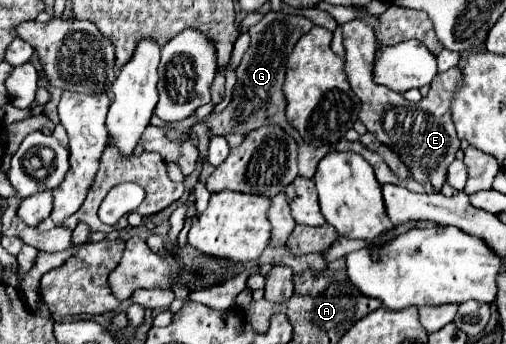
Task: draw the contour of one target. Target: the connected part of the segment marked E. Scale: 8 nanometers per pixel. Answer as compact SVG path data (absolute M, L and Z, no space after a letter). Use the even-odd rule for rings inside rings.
M356 19L342 25L342 31L344 31L344 49L346 49L344 71L352 91L362 103L358 119L378 141L382 141L386 147L398 153L398 157L408 165L416 181L430 181L436 191L442 189L446 179L446 167L454 161L454 155L460 147L460 139L456 137L456 129L448 111L452 95L458 83L462 81L460 69L452 67L444 73L438 73L430 83L428 95L412 105L400 93L390 91L372 81L372 67L376 55L376 37L372 27L362 19Z

